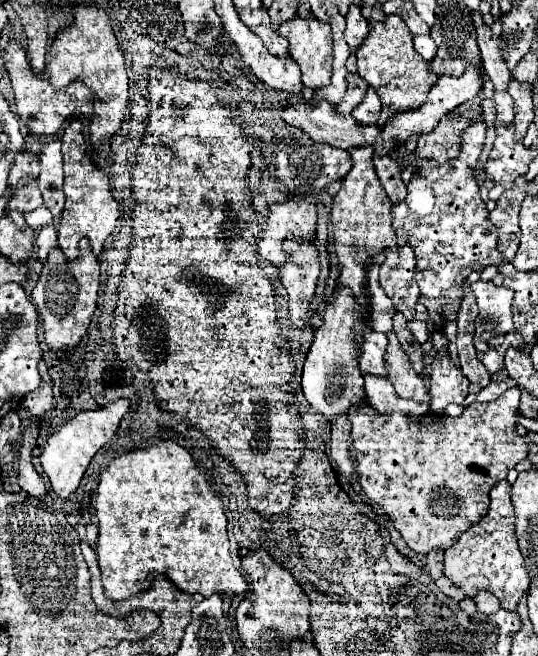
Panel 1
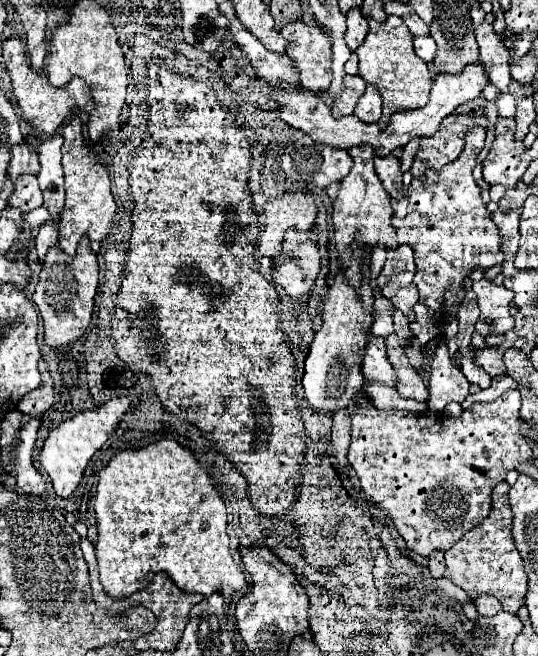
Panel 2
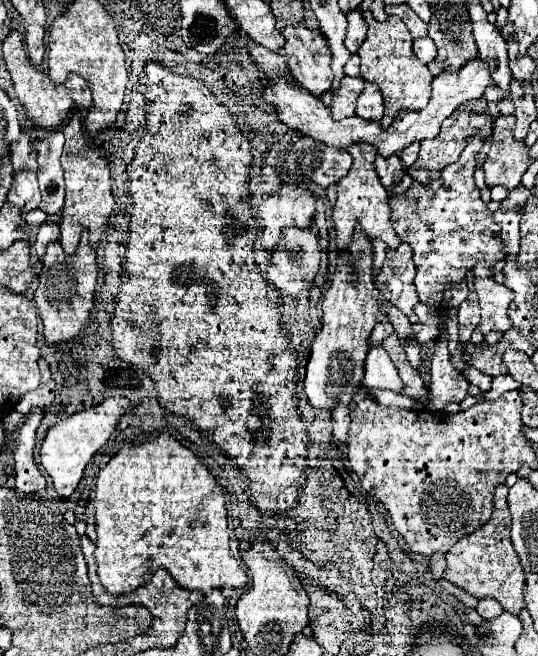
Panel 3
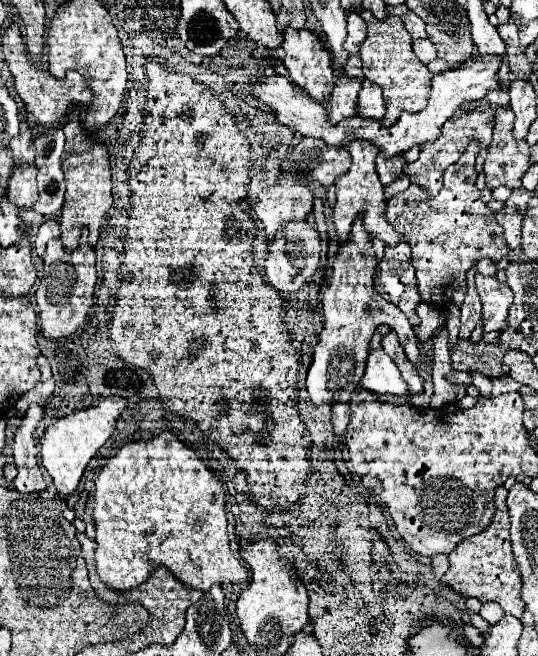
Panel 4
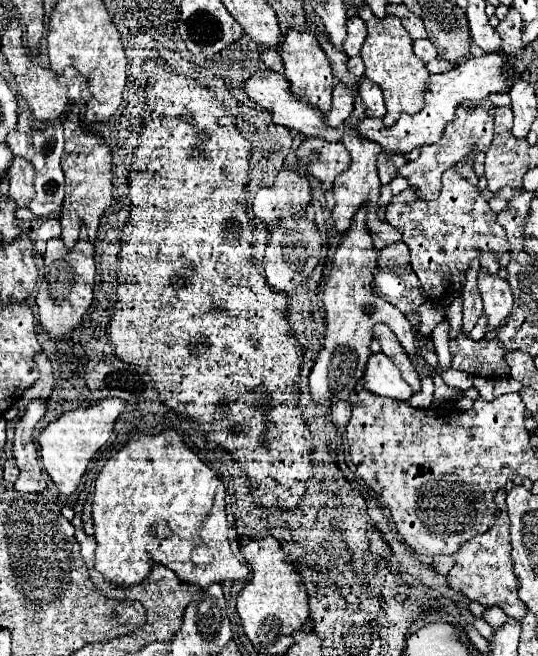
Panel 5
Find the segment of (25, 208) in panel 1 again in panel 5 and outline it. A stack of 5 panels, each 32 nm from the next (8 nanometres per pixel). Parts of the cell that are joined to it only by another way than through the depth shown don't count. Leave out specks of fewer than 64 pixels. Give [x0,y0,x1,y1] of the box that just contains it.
[8,158,34,208]

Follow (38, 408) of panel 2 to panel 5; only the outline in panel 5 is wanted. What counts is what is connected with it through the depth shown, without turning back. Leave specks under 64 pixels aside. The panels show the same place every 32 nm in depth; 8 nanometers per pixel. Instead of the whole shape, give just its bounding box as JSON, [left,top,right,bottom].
[18,354,54,412]

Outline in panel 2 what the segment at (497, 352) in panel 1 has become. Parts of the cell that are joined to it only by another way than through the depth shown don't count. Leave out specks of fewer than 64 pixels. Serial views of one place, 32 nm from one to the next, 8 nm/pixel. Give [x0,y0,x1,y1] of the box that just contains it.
[474,344,508,376]

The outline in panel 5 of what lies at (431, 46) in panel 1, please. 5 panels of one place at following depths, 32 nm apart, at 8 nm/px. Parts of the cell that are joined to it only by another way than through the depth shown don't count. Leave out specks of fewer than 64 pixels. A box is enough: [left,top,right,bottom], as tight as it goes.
[414,40,436,64]

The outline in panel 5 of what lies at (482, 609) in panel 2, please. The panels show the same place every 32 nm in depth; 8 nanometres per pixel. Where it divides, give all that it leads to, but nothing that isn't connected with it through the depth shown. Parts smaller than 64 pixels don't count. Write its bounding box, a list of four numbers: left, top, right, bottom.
[484,606,508,628]

